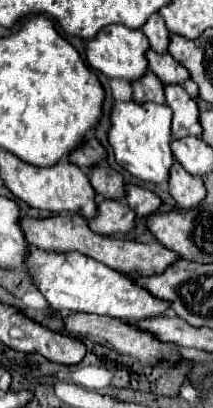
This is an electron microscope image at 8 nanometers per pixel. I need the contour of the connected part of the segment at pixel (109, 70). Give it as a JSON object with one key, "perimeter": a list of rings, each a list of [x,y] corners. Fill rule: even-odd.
{"perimeter":[[[111,24],[95,36],[95,40],[87,42],[87,60],[89,64],[103,72],[109,78],[121,78],[127,82],[135,82],[141,76],[147,74],[149,64],[147,64],[147,50],[149,50],[149,40],[143,36],[143,32],[131,32],[131,28],[123,28],[123,24]]]}

